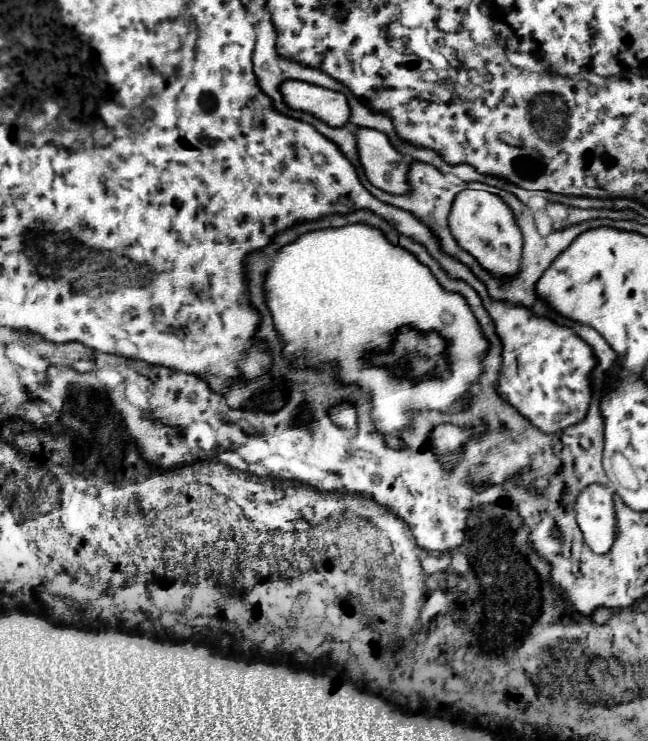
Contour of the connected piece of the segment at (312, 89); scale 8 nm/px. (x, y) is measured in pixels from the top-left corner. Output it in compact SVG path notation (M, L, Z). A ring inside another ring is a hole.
M284 81L280 91L292 109L306 111L330 127L344 127L350 121L350 105L340 91L330 91L304 81Z

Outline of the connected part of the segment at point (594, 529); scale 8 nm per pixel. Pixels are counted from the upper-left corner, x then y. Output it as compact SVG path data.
M600 483L584 487L576 499L576 523L584 535L584 543L594 553L608 553L614 539L614 507L612 493Z

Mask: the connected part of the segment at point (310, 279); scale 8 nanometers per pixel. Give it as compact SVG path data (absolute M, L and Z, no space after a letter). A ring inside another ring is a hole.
M346 225L340 229L310 231L294 243L282 247L268 269L264 283L268 291L268 307L274 317L276 331L286 341L284 353L294 361L296 367L316 367L322 363L336 361L340 379L344 383L360 385L372 397L372 421L376 429L386 437L390 447L402 447L398 433L408 425L410 417L422 409L446 411L456 399L464 397L470 383L474 383L482 371L480 359L488 349L488 341L482 337L480 325L472 315L462 295L444 291L428 267L402 247L390 245L380 231L368 225ZM402 327L410 327L418 333L438 333L446 341L444 355L448 357L450 377L438 379L434 375L422 377L398 377L386 365L372 363L366 355L390 353L396 341L396 333Z

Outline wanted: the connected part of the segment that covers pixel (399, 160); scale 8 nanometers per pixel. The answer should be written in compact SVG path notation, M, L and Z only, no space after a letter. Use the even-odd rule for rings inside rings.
M358 129L358 153L368 181L392 195L406 195L410 191L408 171L410 159L404 157L390 139L376 129Z

